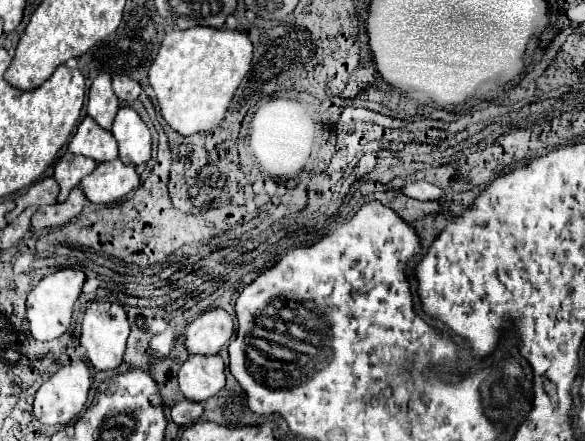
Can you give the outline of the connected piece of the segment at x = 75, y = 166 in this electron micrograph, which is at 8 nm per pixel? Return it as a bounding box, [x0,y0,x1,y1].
[54,154,96,200]

